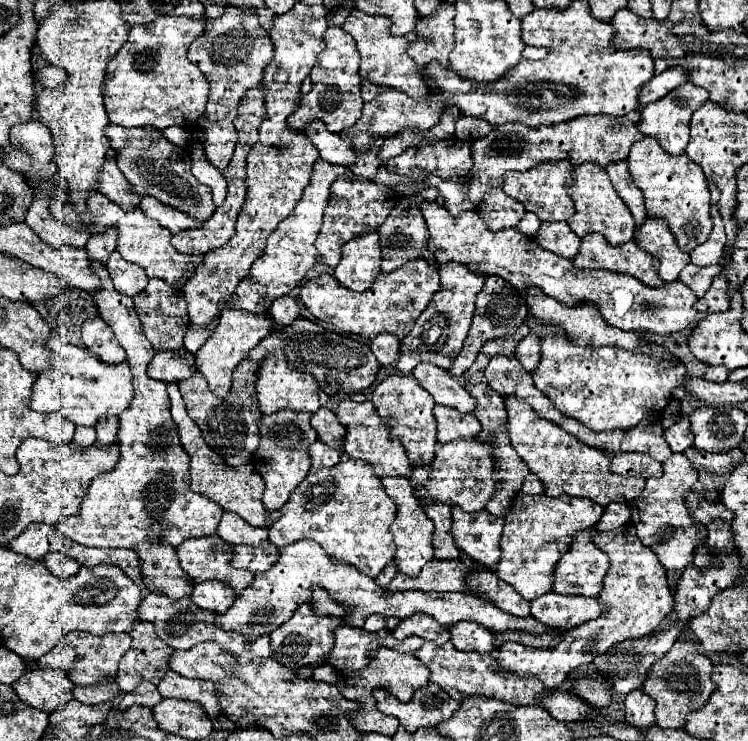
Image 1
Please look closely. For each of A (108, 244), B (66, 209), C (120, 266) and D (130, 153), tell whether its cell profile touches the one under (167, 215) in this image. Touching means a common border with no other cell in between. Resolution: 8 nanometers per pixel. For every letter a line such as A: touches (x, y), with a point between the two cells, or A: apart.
A: apart
B: touches (156, 221)
C: apart
D: touches (172, 207)

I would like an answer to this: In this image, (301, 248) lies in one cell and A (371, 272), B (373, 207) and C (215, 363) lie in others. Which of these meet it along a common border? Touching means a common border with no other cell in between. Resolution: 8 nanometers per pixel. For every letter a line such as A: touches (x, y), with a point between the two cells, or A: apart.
A: apart
B: touches (324, 210)
C: touches (247, 310)

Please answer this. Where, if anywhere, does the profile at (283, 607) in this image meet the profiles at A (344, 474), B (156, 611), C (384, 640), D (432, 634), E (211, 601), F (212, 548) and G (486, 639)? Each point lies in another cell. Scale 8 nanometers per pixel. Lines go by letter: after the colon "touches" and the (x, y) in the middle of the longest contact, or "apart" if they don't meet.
A: touches (329, 557)
B: touches (236, 631)
C: touches (352, 626)
D: touches (425, 614)
E: touches (226, 608)
F: touches (249, 587)
G: touches (470, 622)

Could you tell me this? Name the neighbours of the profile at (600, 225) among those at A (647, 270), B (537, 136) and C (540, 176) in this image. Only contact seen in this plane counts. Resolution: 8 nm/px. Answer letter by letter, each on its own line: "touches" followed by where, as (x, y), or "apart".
A: touches (607, 239)
B: touches (593, 162)
C: touches (570, 196)

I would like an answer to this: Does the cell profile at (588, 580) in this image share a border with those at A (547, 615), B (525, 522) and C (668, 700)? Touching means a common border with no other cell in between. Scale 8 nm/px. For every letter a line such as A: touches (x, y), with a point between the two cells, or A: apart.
A: touches (574, 595)
B: touches (567, 551)
C: apart

